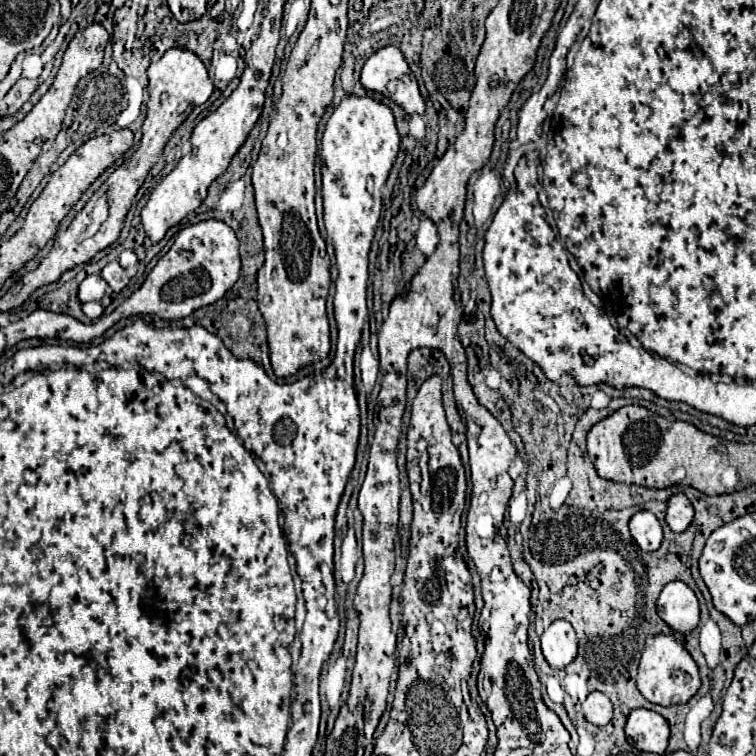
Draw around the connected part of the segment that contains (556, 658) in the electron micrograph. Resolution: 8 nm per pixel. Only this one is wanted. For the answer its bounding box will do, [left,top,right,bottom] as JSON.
[540,621,578,669]

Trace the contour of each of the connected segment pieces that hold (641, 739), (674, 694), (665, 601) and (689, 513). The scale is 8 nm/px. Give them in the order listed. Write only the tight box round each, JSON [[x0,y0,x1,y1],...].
[[625,709,670,753],[638,635,700,705],[658,581,700,633],[666,493,694,533]]

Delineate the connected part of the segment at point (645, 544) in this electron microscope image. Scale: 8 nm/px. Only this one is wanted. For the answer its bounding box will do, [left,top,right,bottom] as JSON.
[630,511,662,551]

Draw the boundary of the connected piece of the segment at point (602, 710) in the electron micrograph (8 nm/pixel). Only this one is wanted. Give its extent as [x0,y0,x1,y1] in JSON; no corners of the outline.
[582,691,612,727]

